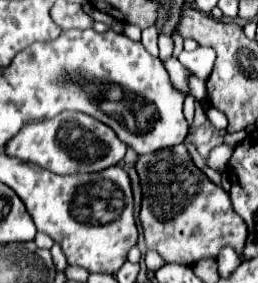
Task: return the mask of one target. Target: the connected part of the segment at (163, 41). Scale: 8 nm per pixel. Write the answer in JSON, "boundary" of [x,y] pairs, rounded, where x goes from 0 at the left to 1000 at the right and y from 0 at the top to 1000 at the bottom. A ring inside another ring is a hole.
{"boundary":[[[616,127],[616,205],[640,212],[671,191],[671,134],[663,127]]]}

